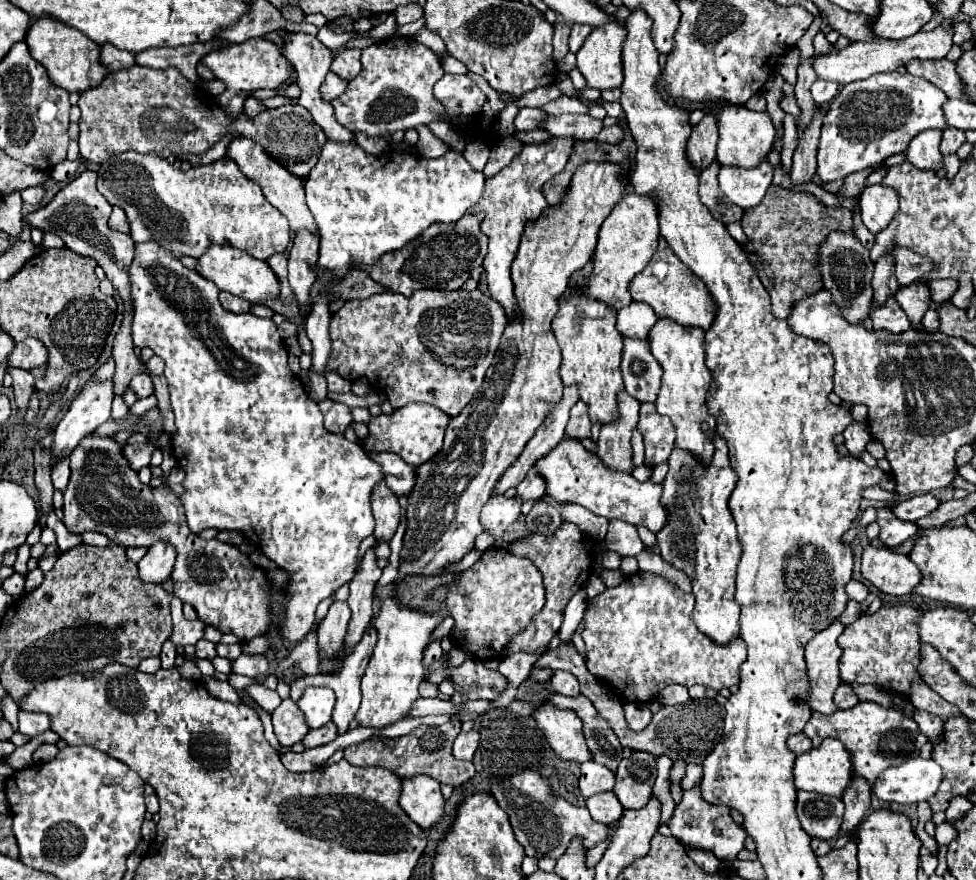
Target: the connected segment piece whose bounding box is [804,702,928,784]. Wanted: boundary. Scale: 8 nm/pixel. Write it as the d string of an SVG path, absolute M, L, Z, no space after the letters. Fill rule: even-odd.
M860 702L850 710L836 710L830 716L812 714L804 726L804 734L818 746L824 738L836 738L852 754L854 770L864 776L870 784L876 782L878 774L890 766L898 766L908 758L918 756L920 748L928 738L918 730L918 724L894 708L884 708L876 702Z

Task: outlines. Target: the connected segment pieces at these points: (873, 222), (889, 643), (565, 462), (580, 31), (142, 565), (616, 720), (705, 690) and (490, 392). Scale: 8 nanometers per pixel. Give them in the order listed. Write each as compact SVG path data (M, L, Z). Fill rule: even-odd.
M876 184L876 186L866 186L860 194L860 214L864 226L872 232L878 234L884 230L886 224L890 224L892 216L898 210L898 194L896 190Z
M890 606L880 608L872 616L860 616L852 626L846 626L838 638L842 648L840 658L840 678L846 684L874 684L888 692L906 694L910 692L910 684L920 676L916 666L920 664L920 636L918 636L918 618L920 610L910 606Z
M562 438L560 444L550 454L540 458L534 466L546 478L548 496L552 496L558 502L580 504L590 512L594 512L596 516L604 516L608 520L618 518L636 526L646 526L654 534L662 530L662 526L666 526L668 522L666 506L660 500L662 498L660 484L654 484L652 480L638 482L630 474L606 468L596 454L588 452L574 438Z
M574 24L572 26L572 32L570 32L570 40L568 40L568 46L570 46L570 52L578 52L580 50L580 46L582 46L582 42L584 42L584 38L588 36L592 32L592 28L590 26L582 26L582 24Z
M156 542L148 548L146 556L138 562L142 582L162 584L170 578L172 566L176 560L176 550L168 542Z
M560 644L556 650L550 650L538 658L534 668L550 668L550 670L566 670L572 672L578 682L580 682L580 692L590 698L590 702L596 706L596 710L606 718L618 736L622 746L628 746L632 750L644 750L652 752L656 758L658 756L668 756L672 762L684 760L692 764L702 764L704 758L714 750L714 746L722 740L722 718L724 718L724 706L720 706L716 700L688 700L686 704L676 704L676 706L662 706L660 712L652 716L652 722L642 730L642 732L632 732L626 726L624 720L624 710L618 698L610 696L610 692L600 684L598 678L594 678L586 666L584 658L578 654L578 650L570 644Z
M696 684L696 686L690 686L688 688L688 694L690 694L690 698L716 698L716 690L712 690L712 688L708 688L708 686L700 686L700 684Z
M586 162L578 166L574 178L570 182L570 190L562 194L558 206L550 206L538 222L530 222L526 226L518 254L512 262L512 282L514 282L514 298L516 298L516 316L508 320L502 342L498 346L498 354L494 354L494 362L486 372L482 386L476 390L476 398L462 410L460 416L450 420L442 450L416 468L416 484L408 496L408 526L404 534L404 546L400 550L400 566L396 582L408 576L436 576L448 570L448 564L460 562L472 548L478 534L482 534L480 524L480 508L492 496L498 478L516 462L522 454L526 442L534 436L538 426L546 420L546 414L554 410L554 406L562 398L562 380L558 374L560 368L560 348L552 334L552 318L558 312L558 300L568 288L568 280L572 272L586 266L596 248L596 236L602 220L610 214L610 208L618 204L618 198L628 192L628 182L620 178L620 166L612 162Z

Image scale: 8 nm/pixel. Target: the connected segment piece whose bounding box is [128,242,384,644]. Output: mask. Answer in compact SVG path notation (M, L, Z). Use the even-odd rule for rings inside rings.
M158 242L136 244L134 260L130 264L128 274L130 274L130 294L132 294L132 304L134 304L134 318L132 318L134 346L152 348L154 354L160 356L166 364L164 376L166 376L168 386L170 386L170 402L172 402L174 424L176 424L176 434L170 440L170 450L172 450L178 466L184 468L184 472L186 472L186 478L182 482L184 494L178 496L178 498L184 506L188 528L194 534L198 534L204 528L214 528L218 532L222 532L222 530L240 532L242 536L250 538L262 550L262 554L266 558L276 562L276 566L280 570L286 570L288 582L282 588L284 622L278 626L278 632L282 634L282 638L296 644L296 642L304 640L304 636L312 630L316 606L324 598L332 596L340 586L348 584L356 574L360 542L366 536L372 536L372 532L374 532L374 516L372 516L372 510L370 510L370 494L372 494L374 484L384 480L382 470L376 462L372 462L366 456L366 452L356 442L348 442L342 434L334 434L334 432L324 430L324 418L318 410L318 404L314 400L310 400L310 396L306 394L300 378L290 370L286 346L284 346L284 342L278 334L276 324L270 318L258 318L258 316L252 316L250 312L248 314L230 314L228 310L224 310L218 302L218 288L212 282L208 282L206 278L202 278L196 270L190 270L190 268L182 266L180 260L174 254L170 254L170 250L158 246Z

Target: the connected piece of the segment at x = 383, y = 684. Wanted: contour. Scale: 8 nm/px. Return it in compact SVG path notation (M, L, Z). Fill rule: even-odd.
M396 596L384 598L382 612L376 618L378 642L362 678L362 704L356 712L356 720L362 726L384 728L408 714L412 702L418 698L418 686L424 680L424 650L432 642L432 632L440 622L442 614L412 610Z

